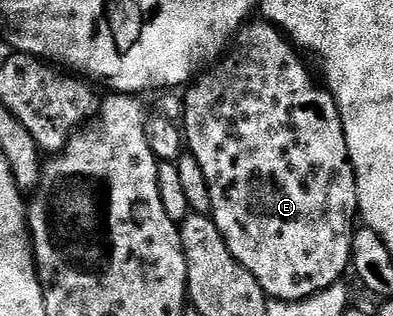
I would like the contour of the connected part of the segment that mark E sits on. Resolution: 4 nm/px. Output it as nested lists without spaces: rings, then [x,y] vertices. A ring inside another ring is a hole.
[[[268,21],[253,22],[246,22],[245,26],[238,31],[237,38],[233,40],[224,57],[216,60],[208,70],[198,74],[188,84],[183,95],[185,105],[184,142],[187,144],[188,154],[193,155],[195,160],[199,161],[199,166],[203,168],[203,177],[207,177],[207,189],[211,189],[212,221],[219,229],[223,241],[227,241],[227,249],[231,249],[235,258],[257,278],[259,285],[270,300],[306,299],[327,289],[332,283],[342,282],[341,274],[350,270],[353,257],[353,233],[359,219],[357,182],[353,172],[353,162],[347,149],[343,121],[337,108],[337,102],[333,100],[332,91],[326,89],[322,84],[321,88],[313,80],[312,73],[305,68],[304,61],[297,56],[298,48],[272,23]]]

